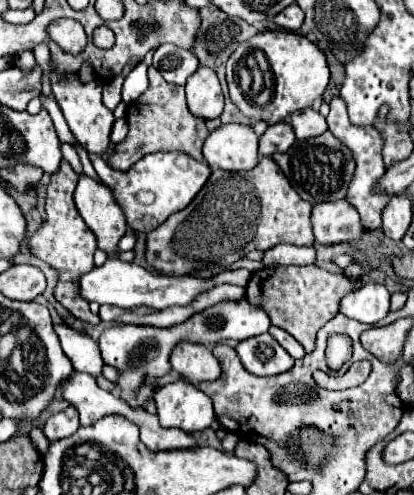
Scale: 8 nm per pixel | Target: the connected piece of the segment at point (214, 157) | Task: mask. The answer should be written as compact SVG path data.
M221 125L205 139L203 155L209 167L219 167L225 171L249 171L259 163L257 141L259 137L249 125Z

